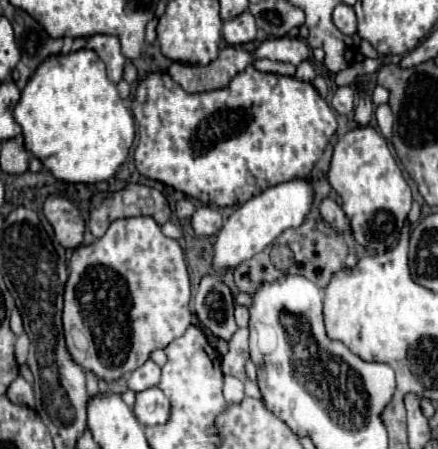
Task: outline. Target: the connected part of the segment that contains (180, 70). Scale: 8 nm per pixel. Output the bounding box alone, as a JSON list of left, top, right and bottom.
[167,47,255,93]

